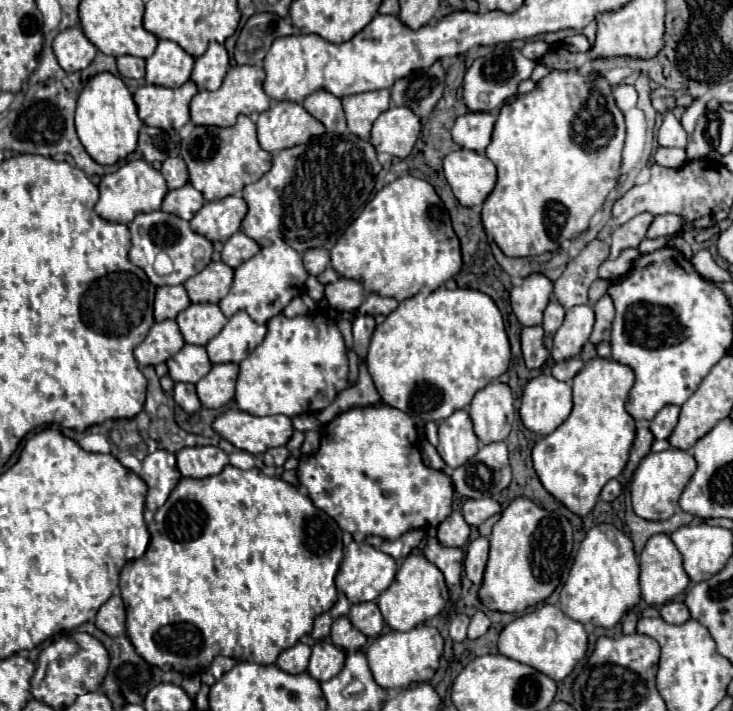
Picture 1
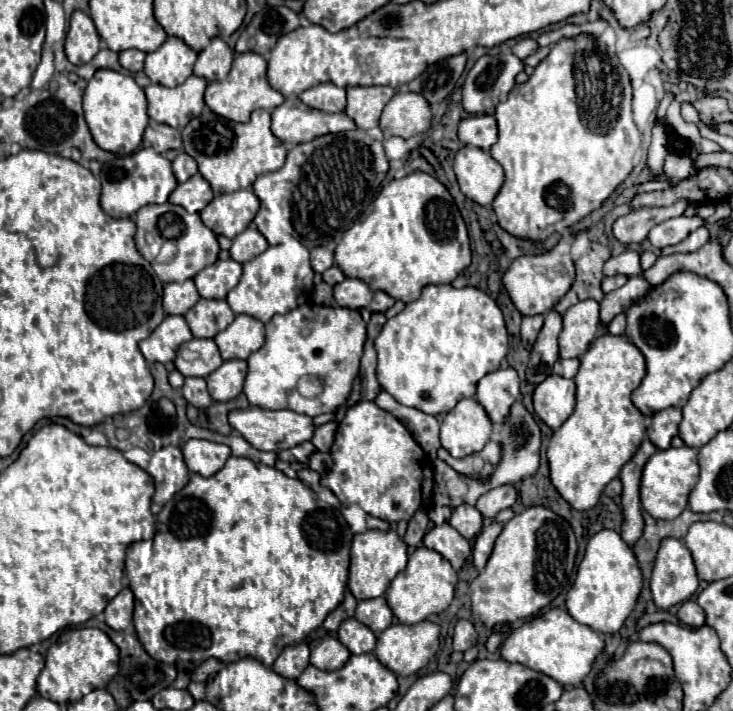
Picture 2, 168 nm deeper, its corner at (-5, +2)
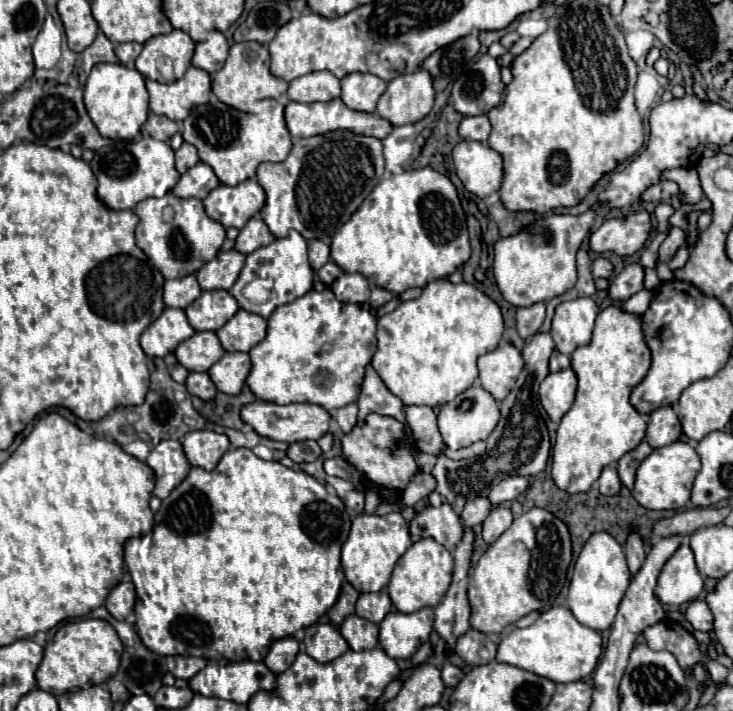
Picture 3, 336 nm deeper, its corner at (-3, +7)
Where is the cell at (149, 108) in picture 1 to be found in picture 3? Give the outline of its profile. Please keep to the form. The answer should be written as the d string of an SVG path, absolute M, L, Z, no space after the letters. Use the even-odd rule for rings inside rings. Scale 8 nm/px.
M190 67L182 79L172 83L146 81L150 93L150 111L184 121L190 111L210 99L210 75L198 67Z

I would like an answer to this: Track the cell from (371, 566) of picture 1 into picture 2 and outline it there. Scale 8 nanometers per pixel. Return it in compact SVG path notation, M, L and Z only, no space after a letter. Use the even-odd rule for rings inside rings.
M366 530L362 534L354 534L350 548L348 588L356 600L384 596L396 574L406 568L406 562L408 562L408 546L398 536L396 530Z

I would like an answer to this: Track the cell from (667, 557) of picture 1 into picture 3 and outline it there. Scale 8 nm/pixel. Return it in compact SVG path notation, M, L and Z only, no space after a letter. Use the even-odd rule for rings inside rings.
M684 541L664 563L654 593L662 603L678 607L682 603L694 601L700 595L702 587L704 579L696 569L690 545Z

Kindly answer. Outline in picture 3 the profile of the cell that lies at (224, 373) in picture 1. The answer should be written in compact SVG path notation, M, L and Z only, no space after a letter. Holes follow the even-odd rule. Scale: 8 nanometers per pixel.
M224 353L224 357L216 361L208 373L218 391L234 395L240 393L248 371L250 371L248 353Z

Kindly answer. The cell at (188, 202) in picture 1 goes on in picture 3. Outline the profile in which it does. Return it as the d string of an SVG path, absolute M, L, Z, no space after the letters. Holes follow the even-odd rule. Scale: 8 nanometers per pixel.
M198 163L180 177L172 193L182 199L204 199L218 185L220 181L214 171L206 163Z

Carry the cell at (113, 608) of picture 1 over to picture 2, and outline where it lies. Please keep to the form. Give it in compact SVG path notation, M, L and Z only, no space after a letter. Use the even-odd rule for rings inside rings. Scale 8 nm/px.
M124 588L104 610L104 620L114 630L124 630L132 622L134 612L134 594L130 588Z

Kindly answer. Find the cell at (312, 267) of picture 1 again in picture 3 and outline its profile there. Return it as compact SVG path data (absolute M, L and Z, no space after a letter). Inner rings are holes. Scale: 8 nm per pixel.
M308 241L308 259L314 271L318 271L326 261L330 261L330 247L322 241Z

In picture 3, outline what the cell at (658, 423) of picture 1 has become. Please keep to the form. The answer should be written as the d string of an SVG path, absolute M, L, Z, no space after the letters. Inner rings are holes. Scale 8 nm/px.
M660 407L654 413L650 413L648 429L646 429L646 441L650 447L666 447L674 441L678 441L682 433L682 425L678 421L678 415L672 407Z

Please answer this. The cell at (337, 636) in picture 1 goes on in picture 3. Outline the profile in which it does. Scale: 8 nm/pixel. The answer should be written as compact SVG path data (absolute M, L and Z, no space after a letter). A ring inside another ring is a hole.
M348 615L340 625L340 633L352 651L374 649L378 645L378 625L358 615Z

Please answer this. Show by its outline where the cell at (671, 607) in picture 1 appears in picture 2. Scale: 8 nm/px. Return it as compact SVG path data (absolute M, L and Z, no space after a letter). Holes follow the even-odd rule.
M686 600L686 602L680 606L676 618L678 618L682 624L694 626L694 628L700 628L700 626L706 624L706 620L704 620L704 610L696 604L696 600Z

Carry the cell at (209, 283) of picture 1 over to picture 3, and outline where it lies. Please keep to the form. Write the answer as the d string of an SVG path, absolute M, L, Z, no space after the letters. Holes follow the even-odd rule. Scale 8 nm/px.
M230 249L230 251L220 251L212 261L204 263L196 273L202 291L214 291L214 289L228 291L238 279L244 267L244 259L246 255L238 253L236 249Z

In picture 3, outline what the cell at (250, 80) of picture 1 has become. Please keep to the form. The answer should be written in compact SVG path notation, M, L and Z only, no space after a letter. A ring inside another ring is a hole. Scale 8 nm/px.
M256 41L234 43L230 47L230 55L228 55L224 67L218 73L214 73L214 77L212 77L214 95L222 103L226 103L226 105L230 105L238 111L244 111L244 113L248 113L250 105L260 101L260 99L278 99L278 97L282 97L286 93L286 89L288 89L288 83L270 73L268 49L262 43L256 43Z

